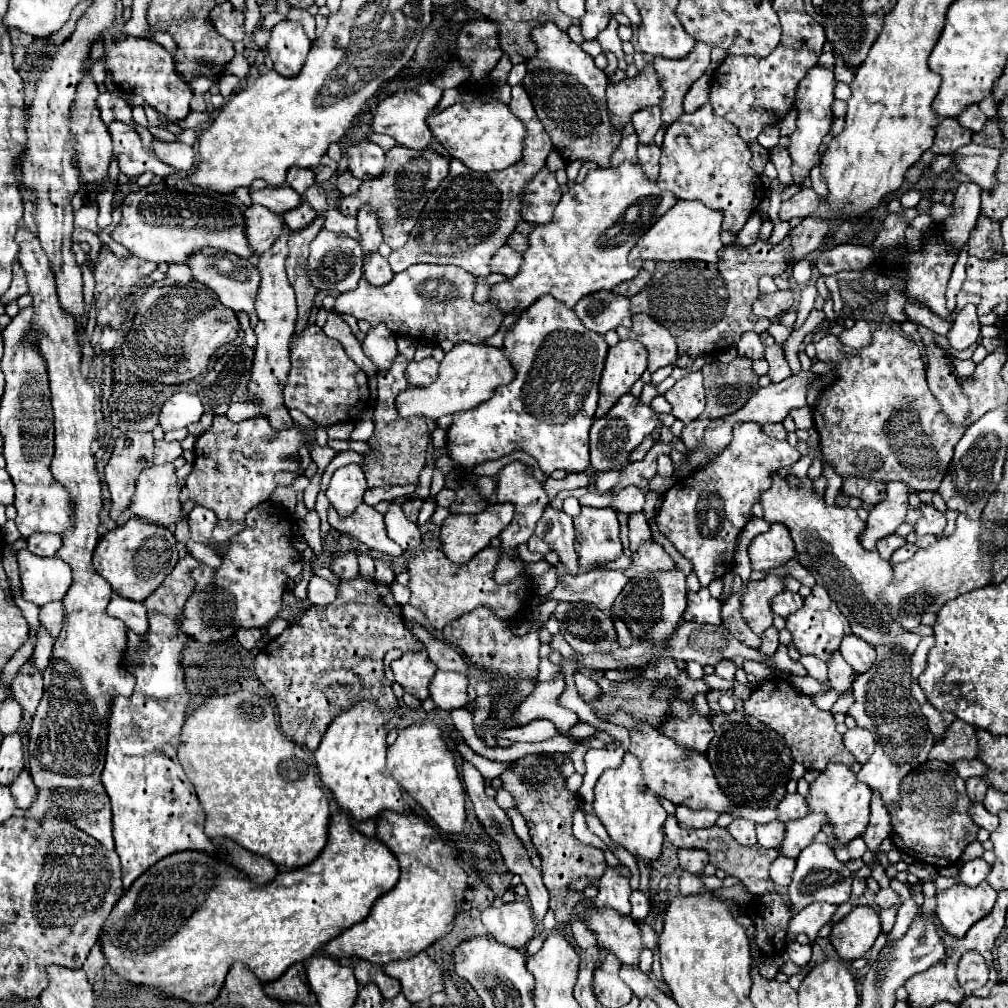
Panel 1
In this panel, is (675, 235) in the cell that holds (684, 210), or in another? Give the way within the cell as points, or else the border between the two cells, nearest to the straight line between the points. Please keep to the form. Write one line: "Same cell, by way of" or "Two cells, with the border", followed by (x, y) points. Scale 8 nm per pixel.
Same cell, by way of (675, 220)

